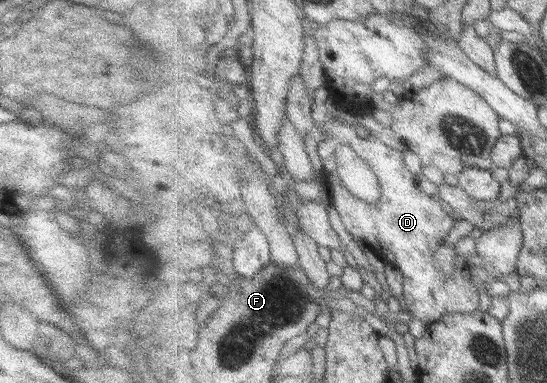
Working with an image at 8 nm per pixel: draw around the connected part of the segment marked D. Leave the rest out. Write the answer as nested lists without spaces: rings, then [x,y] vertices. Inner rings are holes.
[[[348,119],[347,123],[334,123],[329,121],[323,124],[323,136],[318,136],[318,155],[322,161],[323,173],[328,176],[328,185],[332,193],[334,206],[342,216],[342,220],[348,226],[348,232],[355,239],[361,239],[365,243],[369,243],[373,247],[373,251],[377,251],[387,263],[393,263],[403,275],[405,275],[405,303],[404,307],[407,318],[417,318],[426,326],[437,323],[451,313],[473,314],[481,309],[481,299],[479,299],[478,286],[473,284],[471,280],[465,279],[461,271],[454,270],[453,275],[445,275],[443,271],[439,271],[435,267],[433,255],[437,251],[437,247],[443,243],[444,239],[451,231],[451,225],[455,225],[455,219],[448,208],[443,204],[443,201],[436,195],[427,195],[421,192],[417,187],[417,176],[407,167],[404,160],[404,152],[392,149],[381,141],[379,147],[378,138],[373,134],[373,137],[361,137],[362,130],[358,124]],[[340,145],[350,145],[368,164],[374,169],[374,172],[380,179],[382,185],[382,198],[377,205],[371,205],[351,195],[350,191],[344,186],[341,178],[338,176],[338,165],[336,162],[336,149]]]

